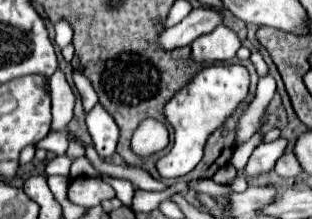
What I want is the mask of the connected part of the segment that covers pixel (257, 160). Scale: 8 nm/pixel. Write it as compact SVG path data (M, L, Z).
M281 137L277 141L271 141L271 143L263 143L263 145L257 145L255 151L251 153L249 157L249 163L245 167L245 173L241 175L249 175L249 177L257 177L265 171L271 171L277 163L277 159L283 155L287 147L287 141Z

